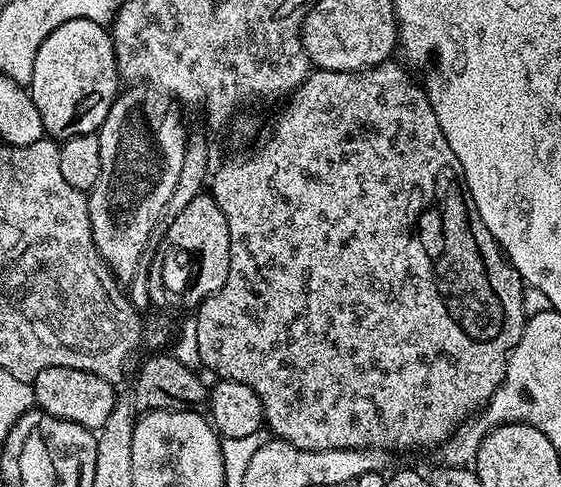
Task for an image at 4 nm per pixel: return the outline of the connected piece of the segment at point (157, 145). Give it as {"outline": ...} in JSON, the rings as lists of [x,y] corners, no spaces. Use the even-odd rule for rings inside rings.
{"outline":[[[120,91],[97,133],[101,142],[101,175],[87,196],[91,237],[99,257],[120,282],[130,282],[136,273],[138,258],[148,248],[152,227],[161,218],[165,202],[173,197],[185,157],[189,132],[183,129],[183,120],[178,112],[180,109],[170,99],[159,99],[163,100],[139,101],[137,93]]]}

